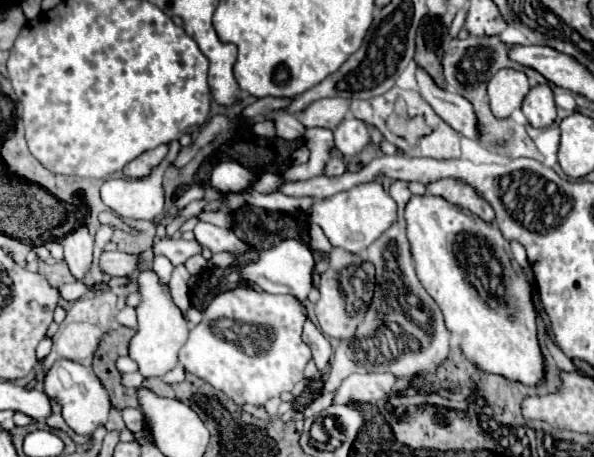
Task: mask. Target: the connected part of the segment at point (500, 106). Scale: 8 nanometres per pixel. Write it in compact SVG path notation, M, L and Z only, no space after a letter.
M503 68L487 84L491 110L497 118L507 118L515 108L521 106L529 92L529 80L523 70Z

